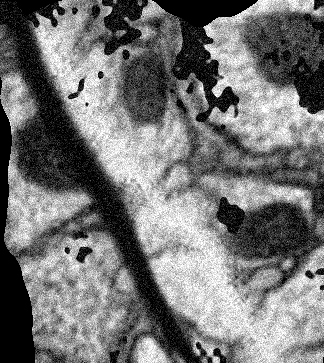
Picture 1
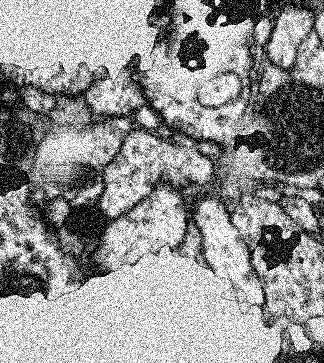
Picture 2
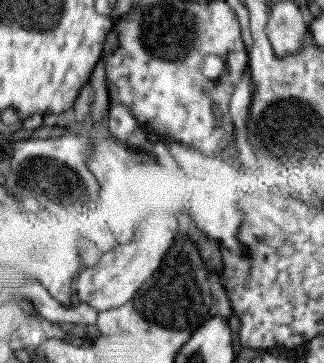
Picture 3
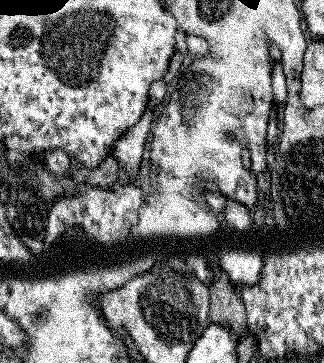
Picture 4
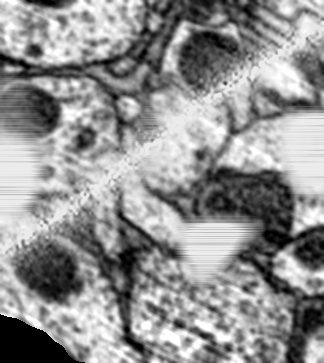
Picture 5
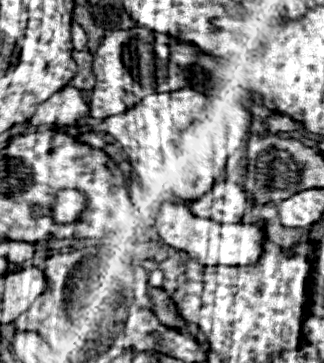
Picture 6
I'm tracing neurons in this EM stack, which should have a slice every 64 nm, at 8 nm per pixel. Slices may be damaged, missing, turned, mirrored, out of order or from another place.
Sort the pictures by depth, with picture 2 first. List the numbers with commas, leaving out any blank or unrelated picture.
2, 6, 4, 1, 3, 5

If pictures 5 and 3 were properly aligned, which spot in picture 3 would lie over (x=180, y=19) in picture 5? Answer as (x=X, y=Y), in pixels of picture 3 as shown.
(x=17, y=141)

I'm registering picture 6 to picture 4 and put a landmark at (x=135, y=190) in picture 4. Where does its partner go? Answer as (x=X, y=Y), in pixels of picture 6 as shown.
(x=92, y=110)

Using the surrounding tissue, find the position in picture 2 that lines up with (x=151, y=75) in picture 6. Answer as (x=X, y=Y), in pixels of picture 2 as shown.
(x=81, y=180)

